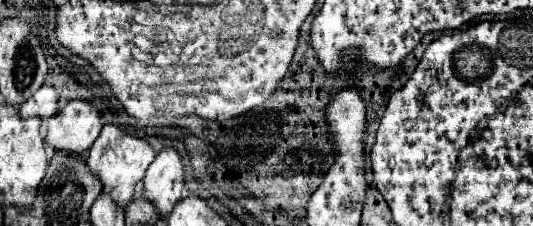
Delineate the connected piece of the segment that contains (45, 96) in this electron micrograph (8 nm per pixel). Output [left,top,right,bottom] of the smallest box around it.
[19,84,59,118]

